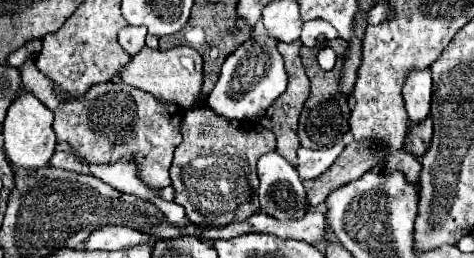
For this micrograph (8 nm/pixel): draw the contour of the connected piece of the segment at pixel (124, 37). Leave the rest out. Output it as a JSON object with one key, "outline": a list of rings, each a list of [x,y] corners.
{"outline":[[[124,27],[118,35],[120,45],[126,49],[128,55],[138,53],[144,47],[144,37],[146,37],[146,27]]]}

